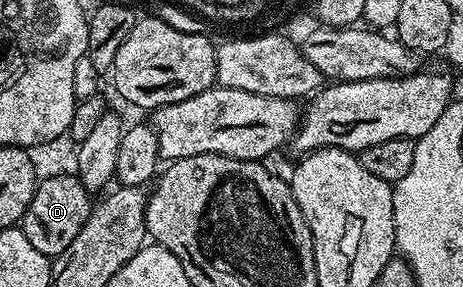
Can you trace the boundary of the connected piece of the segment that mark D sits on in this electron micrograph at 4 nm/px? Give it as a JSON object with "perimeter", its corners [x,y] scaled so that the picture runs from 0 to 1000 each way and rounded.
{"perimeter":[[[125,610],[121,620],[99,620],[80,641],[73,679],[65,693],[65,721],[56,721],[48,794],[56,833],[91,875],[106,902],[119,902],[160,847],[168,805],[177,801],[188,756],[203,718],[201,676],[166,613]]]}

